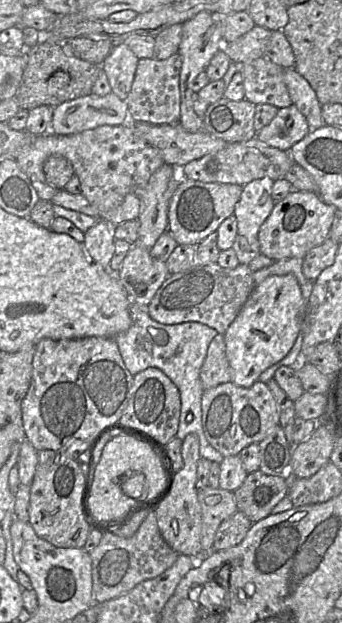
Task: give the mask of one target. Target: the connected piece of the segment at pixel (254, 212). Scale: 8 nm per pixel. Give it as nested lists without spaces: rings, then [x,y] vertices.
[[[262,178],[243,186],[240,200],[235,206],[237,234],[256,238],[261,225],[270,216],[276,202],[272,197],[274,180]]]

